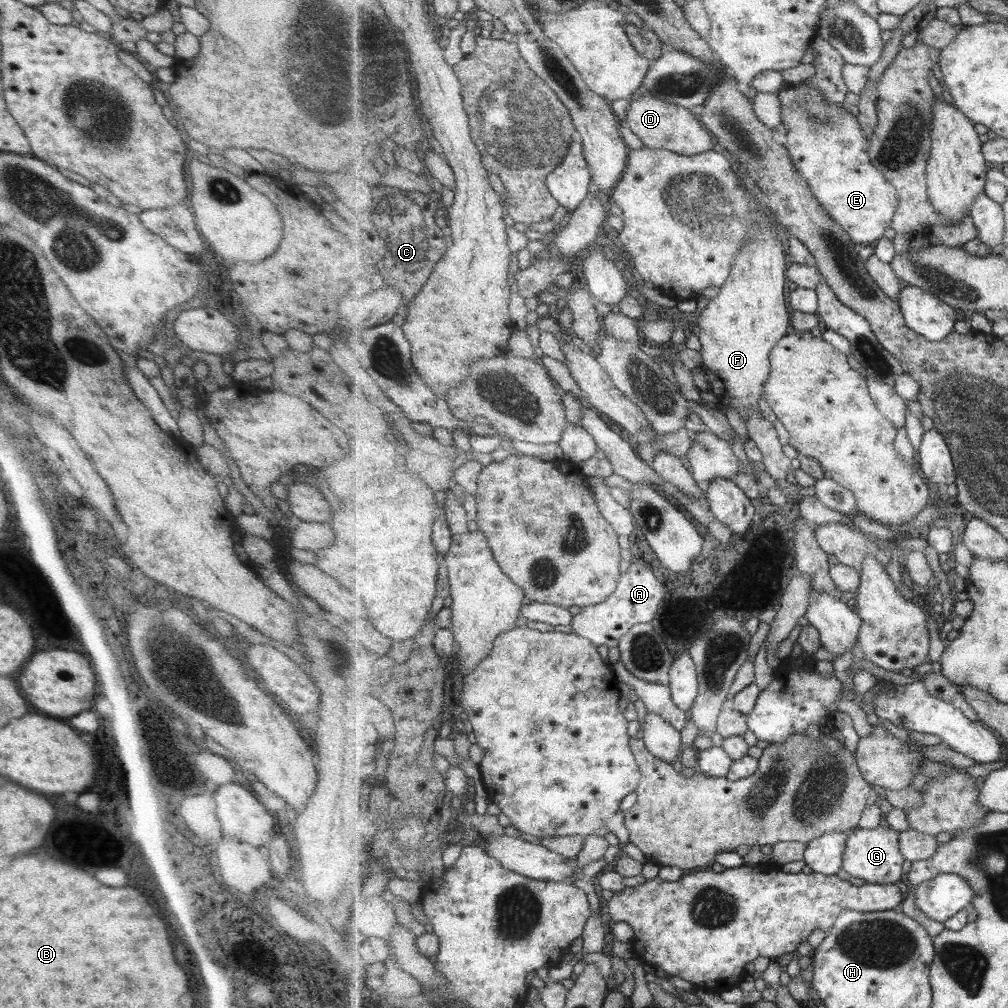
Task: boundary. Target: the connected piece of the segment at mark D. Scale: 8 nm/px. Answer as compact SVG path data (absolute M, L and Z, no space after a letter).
M651 92L632 101L627 109L625 124L644 143L644 147L663 149L692 157L713 151L713 136L694 112L656 98Z

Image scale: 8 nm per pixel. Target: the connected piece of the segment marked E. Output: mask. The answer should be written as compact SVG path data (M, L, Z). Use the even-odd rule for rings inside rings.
M807 84L788 85L778 96L781 100L783 123L788 129L784 146L791 152L795 166L803 178L811 184L811 190L815 192L814 196L822 204L822 208L843 226L843 230L851 235L855 243L866 245L877 242L885 234L885 230L892 228L894 216L900 206L900 197L898 187L874 165L870 156L870 140L865 135L858 117L847 112L846 107L830 106L822 91ZM811 116L817 116L819 120L829 123L822 124L817 121L814 124Z

